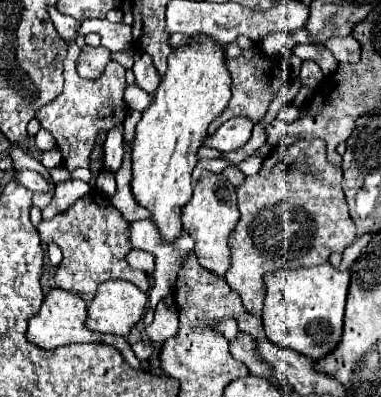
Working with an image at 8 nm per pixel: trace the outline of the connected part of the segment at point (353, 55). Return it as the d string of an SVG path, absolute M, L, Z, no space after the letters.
M331 37L329 51L341 63L357 63L361 57L361 45L353 37Z

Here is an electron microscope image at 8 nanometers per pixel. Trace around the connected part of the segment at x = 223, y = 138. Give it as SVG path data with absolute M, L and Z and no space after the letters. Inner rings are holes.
M234 117L225 122L203 145L217 151L237 151L251 139L254 123L246 117Z

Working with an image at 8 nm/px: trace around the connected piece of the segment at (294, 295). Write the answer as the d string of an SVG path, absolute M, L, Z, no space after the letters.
M331 263L299 269L283 269L265 275L263 329L269 341L291 349L313 361L331 353L343 335L343 313L349 289L349 273L335 269Z

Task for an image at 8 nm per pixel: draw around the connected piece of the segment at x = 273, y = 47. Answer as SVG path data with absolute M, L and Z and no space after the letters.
M269 33L265 39L263 39L263 53L267 55L285 55L285 57L291 57L293 55L293 47L295 47L295 39L291 33Z

